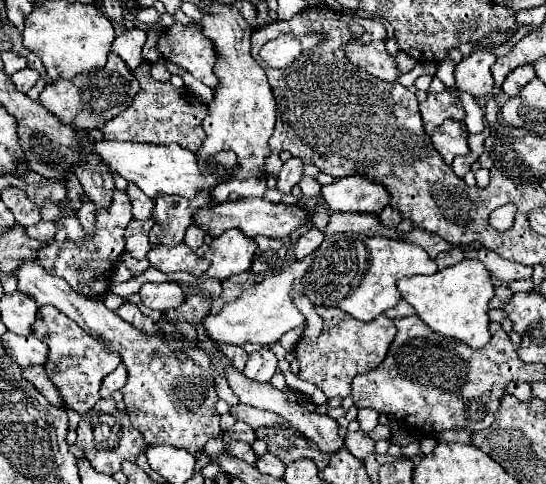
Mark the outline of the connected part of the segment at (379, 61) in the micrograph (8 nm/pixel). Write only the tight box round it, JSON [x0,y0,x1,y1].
[345,40,401,82]

